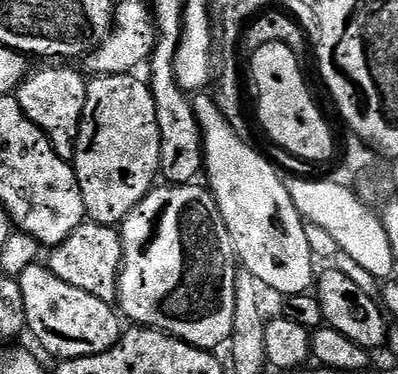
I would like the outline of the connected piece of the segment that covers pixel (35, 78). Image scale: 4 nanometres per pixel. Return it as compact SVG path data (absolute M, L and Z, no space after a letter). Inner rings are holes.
M44 66L48 67L42 68L41 71L33 70L20 84L18 88L20 108L26 113L26 117L30 117L30 121L34 121L34 125L43 129L58 157L72 161L76 157L76 138L80 132L82 113L86 109L88 83L83 74L80 76L78 72L68 68L71 66Z

